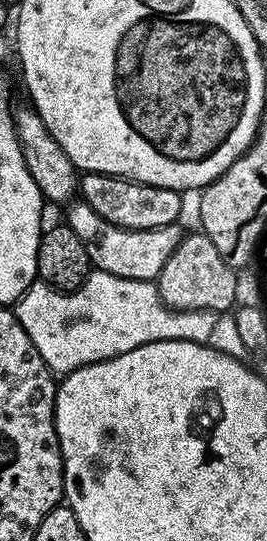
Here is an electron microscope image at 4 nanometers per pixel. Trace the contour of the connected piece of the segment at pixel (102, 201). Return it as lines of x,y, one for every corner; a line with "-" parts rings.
87,172
79,180
79,196
99,218
107,218
120,228
131,230
155,230
159,226
176,224
182,218
182,193
170,188
160,188
150,184
138,184
135,180
126,180
120,176
103,176
100,172

